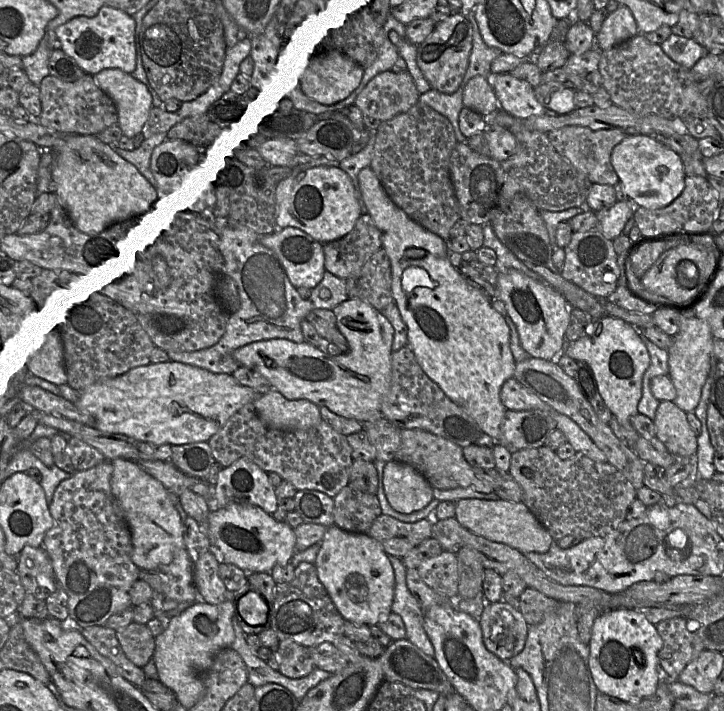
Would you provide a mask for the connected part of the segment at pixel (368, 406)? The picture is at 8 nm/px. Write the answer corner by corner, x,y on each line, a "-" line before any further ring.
347,299
333,310
336,316
336,328
348,342
348,351
330,356
318,347
305,341
294,343
286,339
262,340
236,349
233,357
263,377
272,385
272,390
280,392
289,400
306,399
317,406
325,406
333,413
345,418
355,419
361,423
374,421
383,417
381,404
389,389
391,380
391,354
394,328
380,311
359,299

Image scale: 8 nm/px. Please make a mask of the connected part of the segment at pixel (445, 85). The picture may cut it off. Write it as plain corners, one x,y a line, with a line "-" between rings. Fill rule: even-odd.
451,13
444,21
435,24
430,35
416,46
417,66
432,89
443,94
453,94
459,89
472,46
472,27
462,14

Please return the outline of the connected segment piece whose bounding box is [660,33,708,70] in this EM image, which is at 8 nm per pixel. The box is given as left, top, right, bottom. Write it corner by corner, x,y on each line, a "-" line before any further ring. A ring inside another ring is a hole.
671,34
660,45
663,52
675,63
690,70
708,51
694,39

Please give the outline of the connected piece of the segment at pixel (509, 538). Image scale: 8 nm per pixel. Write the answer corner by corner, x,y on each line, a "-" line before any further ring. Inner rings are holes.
459,499
455,502
455,518
470,532
493,542
511,546
522,553
545,553
554,541
547,529
522,501

